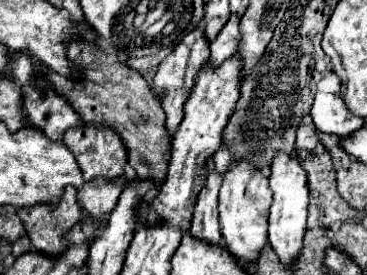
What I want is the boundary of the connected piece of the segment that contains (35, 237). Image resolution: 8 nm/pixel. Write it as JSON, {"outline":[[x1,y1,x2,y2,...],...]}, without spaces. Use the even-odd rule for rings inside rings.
{"outline":[[73,187,65,189,65,195,57,209,51,209,47,205,35,205,17,209,17,213,25,223,27,235,35,249,49,257,57,257,69,247,65,233,71,231,71,227,83,219,77,207]]}

